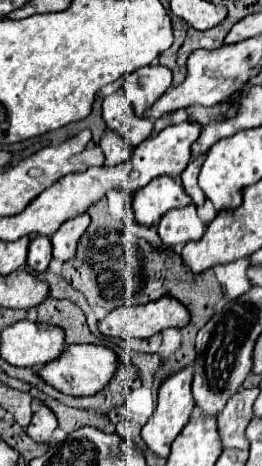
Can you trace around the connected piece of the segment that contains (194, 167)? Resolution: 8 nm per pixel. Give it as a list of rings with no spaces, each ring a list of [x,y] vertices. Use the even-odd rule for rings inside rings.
[[[200,154],[200,156],[192,158],[190,164],[186,166],[186,170],[182,172],[182,184],[184,184],[184,190],[186,190],[186,194],[194,200],[196,206],[202,206],[204,200],[206,200],[204,192],[202,192],[200,186],[198,186],[198,172],[200,172],[200,166],[204,164],[204,158],[206,158],[206,154]]]

